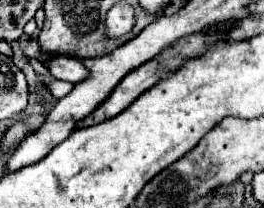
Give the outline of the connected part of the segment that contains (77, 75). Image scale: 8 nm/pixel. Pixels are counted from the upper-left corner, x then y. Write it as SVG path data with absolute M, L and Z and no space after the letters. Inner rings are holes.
M52 57L52 59L46 59L44 61L50 69L50 73L56 77L56 79L62 79L62 81L70 81L70 83L80 83L88 77L88 69L82 65L82 61L78 59L72 59L72 57Z

